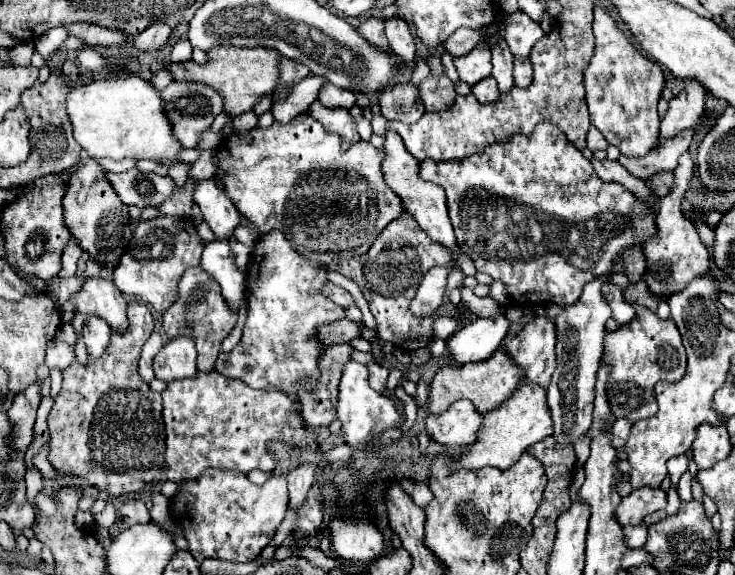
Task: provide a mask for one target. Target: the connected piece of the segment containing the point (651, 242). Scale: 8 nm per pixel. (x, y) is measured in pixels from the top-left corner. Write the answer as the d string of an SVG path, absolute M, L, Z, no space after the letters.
M688 152L682 154L682 158L679 158L678 165L673 170L676 187L672 190L672 194L660 198L658 216L656 216L656 234L648 238L648 242L644 244L644 256L646 256L644 282L648 284L648 290L658 296L666 296L666 294L670 296L674 292L680 292L692 282L694 276L708 272L710 252L700 242L694 224L688 218L684 218L680 210L680 200L683 199L695 170L696 163L692 156Z

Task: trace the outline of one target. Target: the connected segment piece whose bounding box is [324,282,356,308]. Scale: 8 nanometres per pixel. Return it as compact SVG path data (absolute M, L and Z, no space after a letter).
M332 282L326 284L324 294L326 294L328 298L332 298L332 300L334 300L338 306L342 306L342 308L348 308L348 306L354 306L354 304L356 304L354 296L352 296L348 290L344 290L344 288L340 288L340 286L332 284Z

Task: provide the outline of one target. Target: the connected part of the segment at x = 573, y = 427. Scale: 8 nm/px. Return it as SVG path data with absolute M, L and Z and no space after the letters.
M618 258L614 262L614 268L610 274L598 276L592 282L584 286L584 292L580 300L566 308L560 316L556 316L556 328L558 328L558 342L556 342L556 354L558 354L558 368L552 376L552 382L548 386L548 404L554 420L554 438L558 444L574 444L580 438L586 436L590 422L592 422L592 402L594 402L594 378L596 370L600 366L600 358L604 352L604 336L606 336L606 320L612 316L610 304L606 302L602 288L612 280L612 274L624 274L624 260Z

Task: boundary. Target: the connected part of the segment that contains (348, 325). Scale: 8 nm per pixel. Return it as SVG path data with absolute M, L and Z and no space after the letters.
M346 318L338 320L338 322L332 322L330 326L322 326L320 330L320 338L326 342L326 344L342 344L349 343L354 338L360 338L362 336L362 324L360 322L350 322Z

